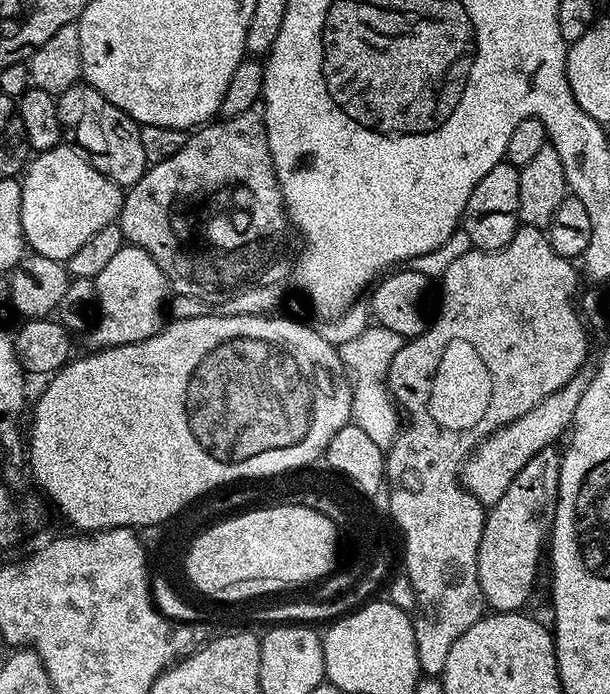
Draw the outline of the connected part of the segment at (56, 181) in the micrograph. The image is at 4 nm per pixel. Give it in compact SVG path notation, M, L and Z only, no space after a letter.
M72 146L33 155L22 173L24 242L37 256L67 262L96 231L119 221L123 205L120 185L103 176Z

